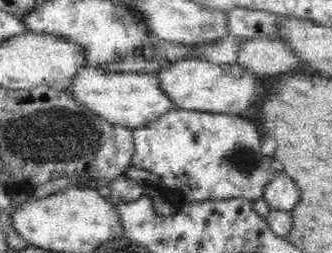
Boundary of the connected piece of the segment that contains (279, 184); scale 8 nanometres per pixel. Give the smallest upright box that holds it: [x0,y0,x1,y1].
[263,171,299,211]

